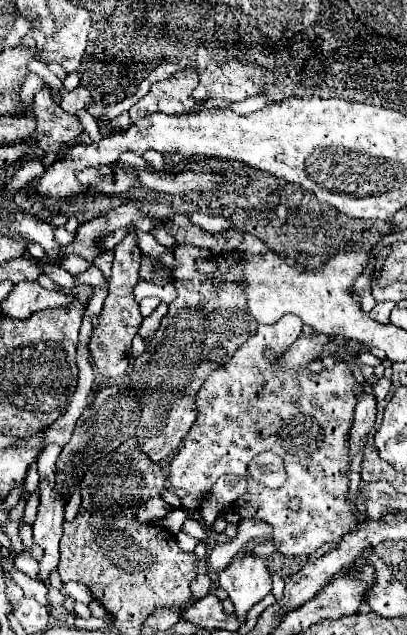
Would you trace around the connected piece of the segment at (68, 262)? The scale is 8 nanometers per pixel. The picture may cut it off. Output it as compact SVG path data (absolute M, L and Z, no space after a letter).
M66 255L66 257L62 259L62 267L64 267L68 273L82 273L82 271L86 271L86 269L90 267L90 263L84 261L84 259L78 257L78 255Z

